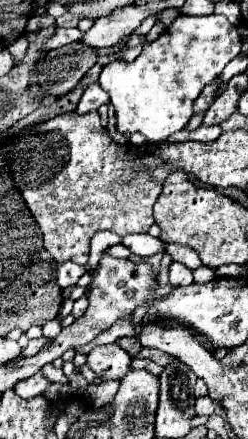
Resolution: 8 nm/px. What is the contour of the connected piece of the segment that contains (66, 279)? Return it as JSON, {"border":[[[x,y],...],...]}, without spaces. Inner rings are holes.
{"border":[[[60,262],[60,264],[56,264],[56,280],[58,280],[58,286],[60,288],[74,286],[84,272],[86,272],[86,268],[84,266],[78,266],[74,262]]]}

